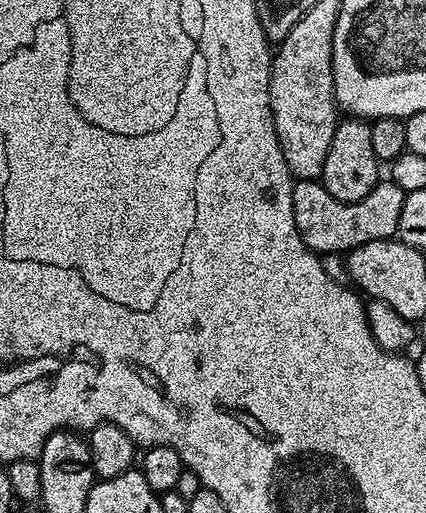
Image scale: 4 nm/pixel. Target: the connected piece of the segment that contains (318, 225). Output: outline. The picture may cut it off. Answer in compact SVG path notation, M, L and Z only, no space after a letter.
M385 178L373 187L367 198L359 202L339 202L339 198L327 194L327 190L317 180L297 180L293 185L293 209L299 238L303 238L305 245L318 254L326 254L325 252L348 254L352 248L358 248L367 242L396 237L397 215L405 201L405 194L406 192L398 184L394 184L392 179Z

